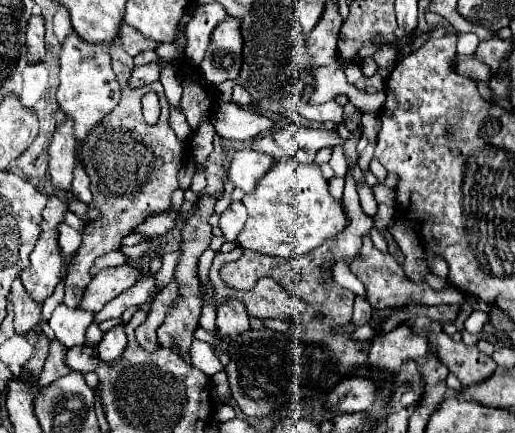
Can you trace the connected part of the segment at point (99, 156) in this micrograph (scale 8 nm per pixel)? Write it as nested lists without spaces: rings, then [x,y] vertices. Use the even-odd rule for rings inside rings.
[[[118,60],[112,62],[112,68],[116,72],[118,82],[124,88],[124,98],[108,116],[104,116],[100,124],[96,124],[88,140],[84,140],[84,170],[90,176],[90,190],[94,196],[92,206],[100,210],[100,216],[84,226],[82,244],[74,252],[66,268],[64,304],[68,308],[78,306],[84,288],[92,280],[90,268],[98,256],[118,250],[122,238],[126,238],[140,224],[144,224],[148,216],[170,208],[170,198],[180,188],[178,172],[184,166],[184,162],[188,162],[194,150],[188,142],[184,150],[184,142],[178,140],[174,130],[168,126],[170,104],[164,96],[162,84],[152,82],[152,84],[146,84],[144,88],[132,88],[128,84],[132,70]],[[150,90],[160,96],[160,106],[162,106],[162,116],[154,126],[148,126],[144,122],[144,116],[140,110],[140,98]]]

